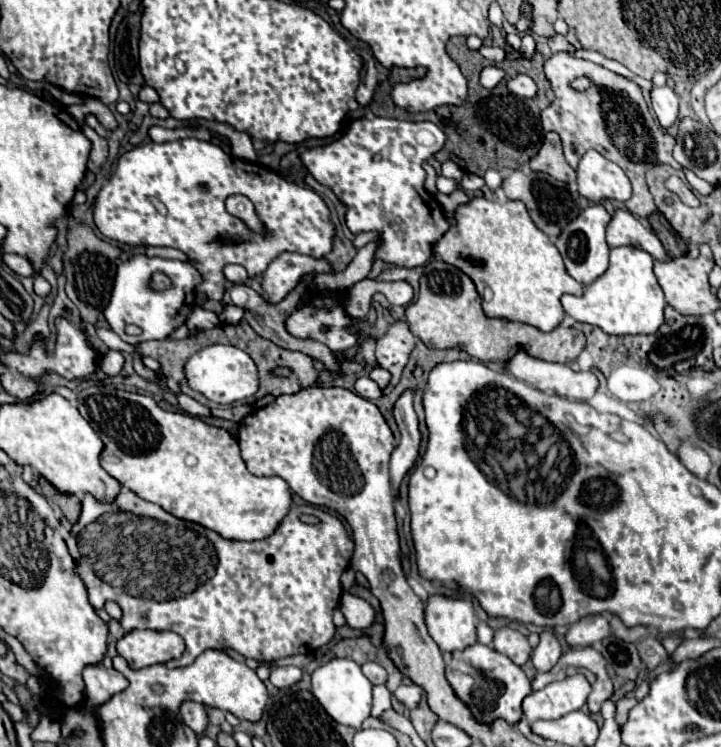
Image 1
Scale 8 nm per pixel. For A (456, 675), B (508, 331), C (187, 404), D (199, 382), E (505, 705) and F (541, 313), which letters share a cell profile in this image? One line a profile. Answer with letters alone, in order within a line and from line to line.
A E
B
C
D
F

